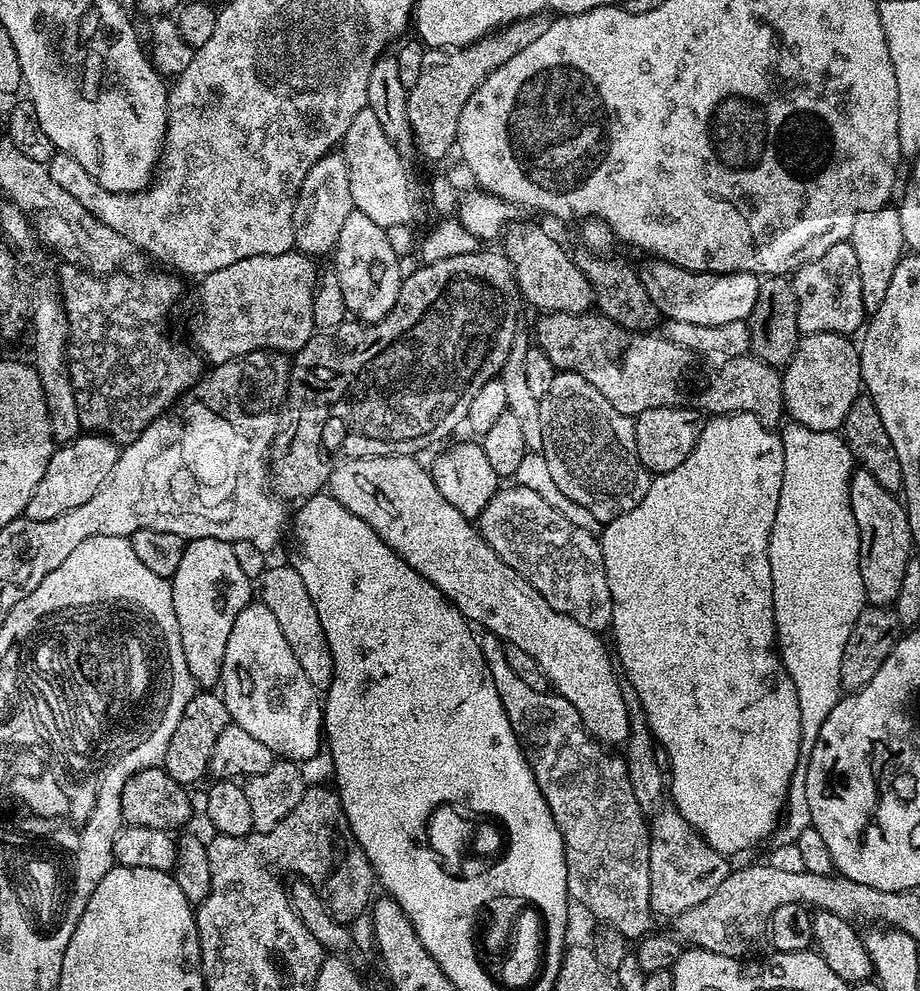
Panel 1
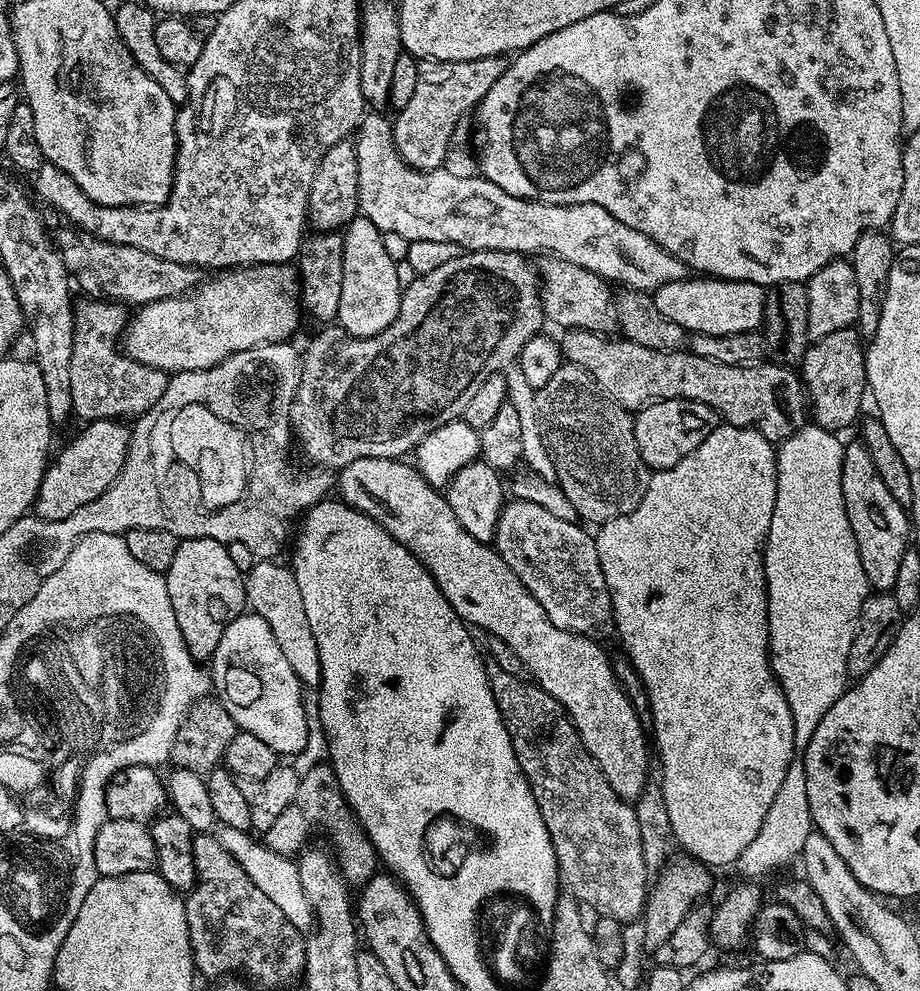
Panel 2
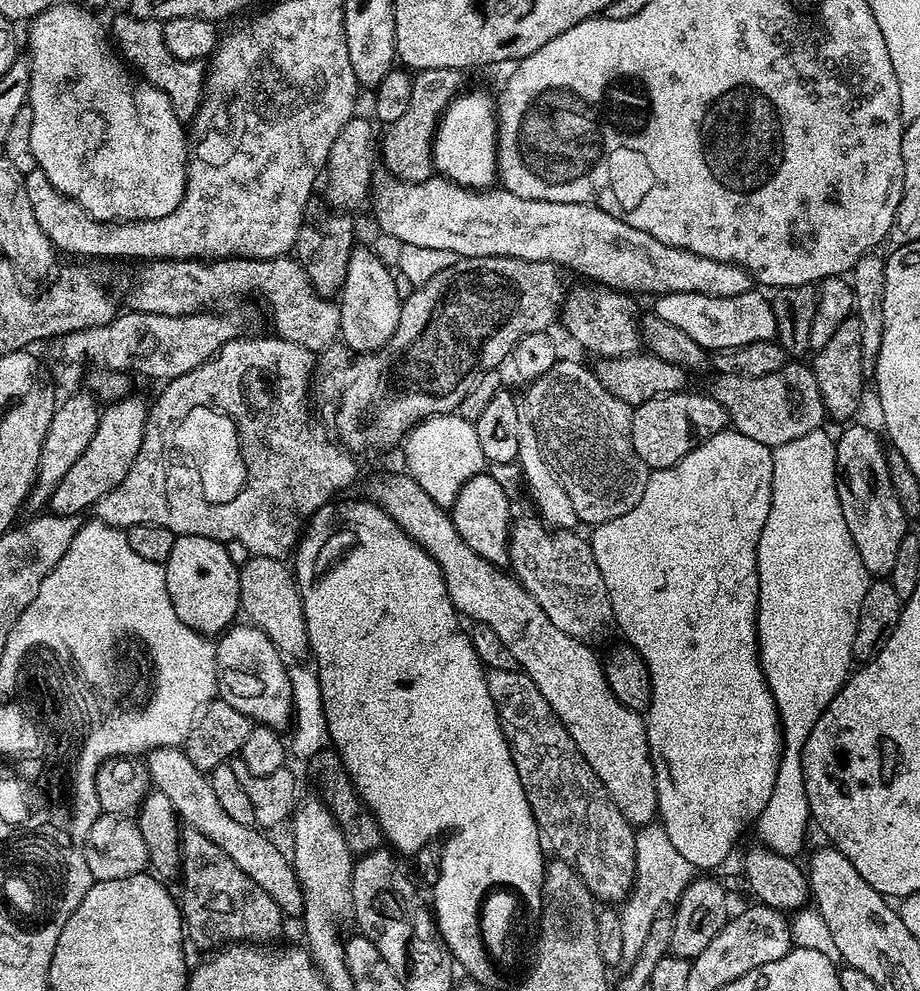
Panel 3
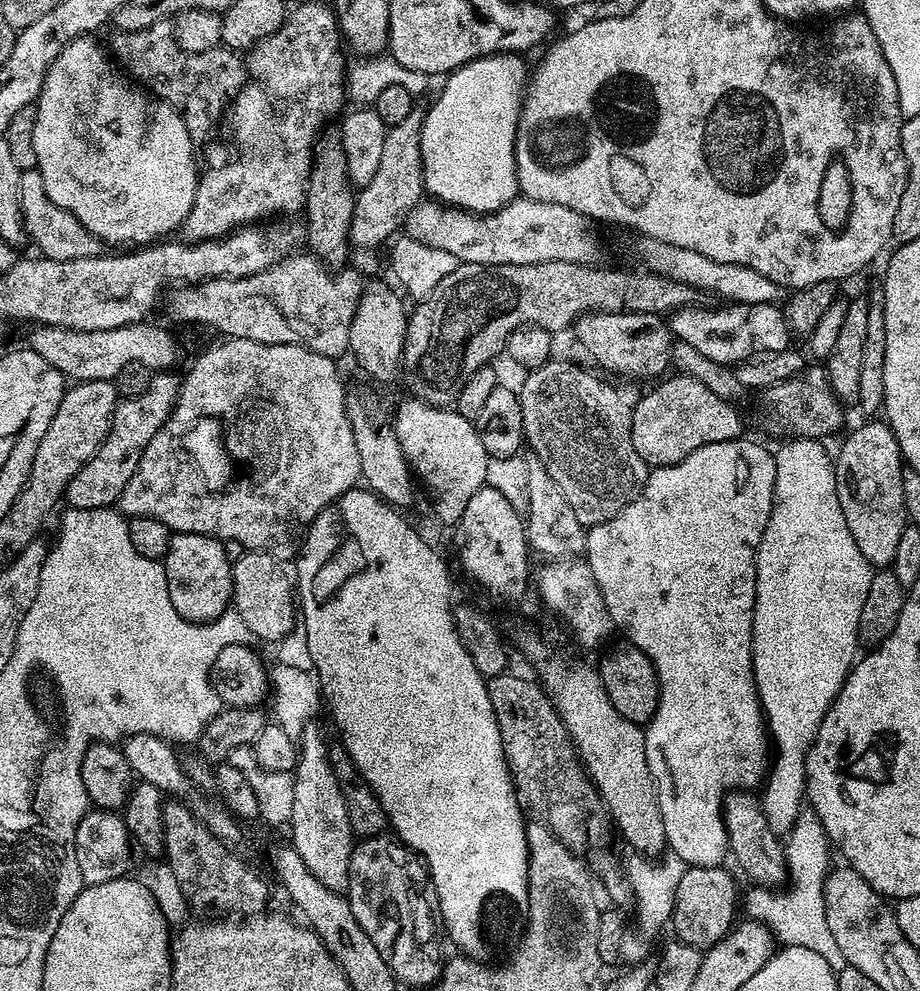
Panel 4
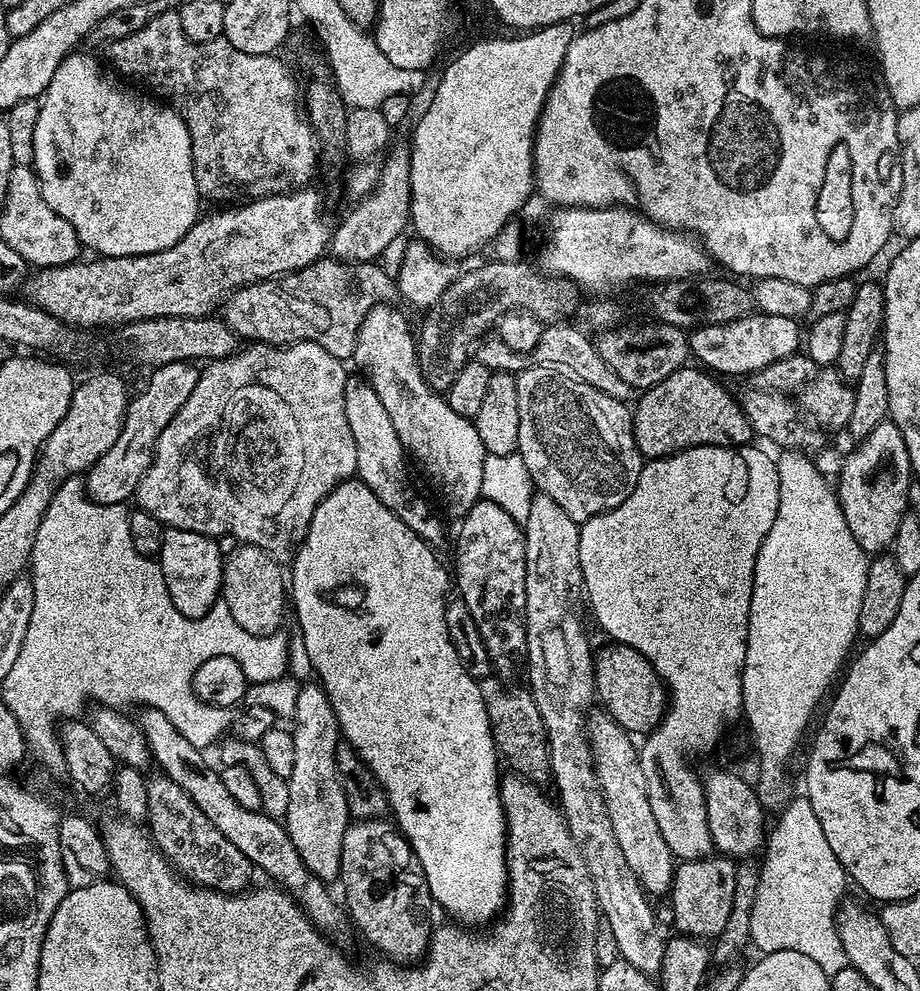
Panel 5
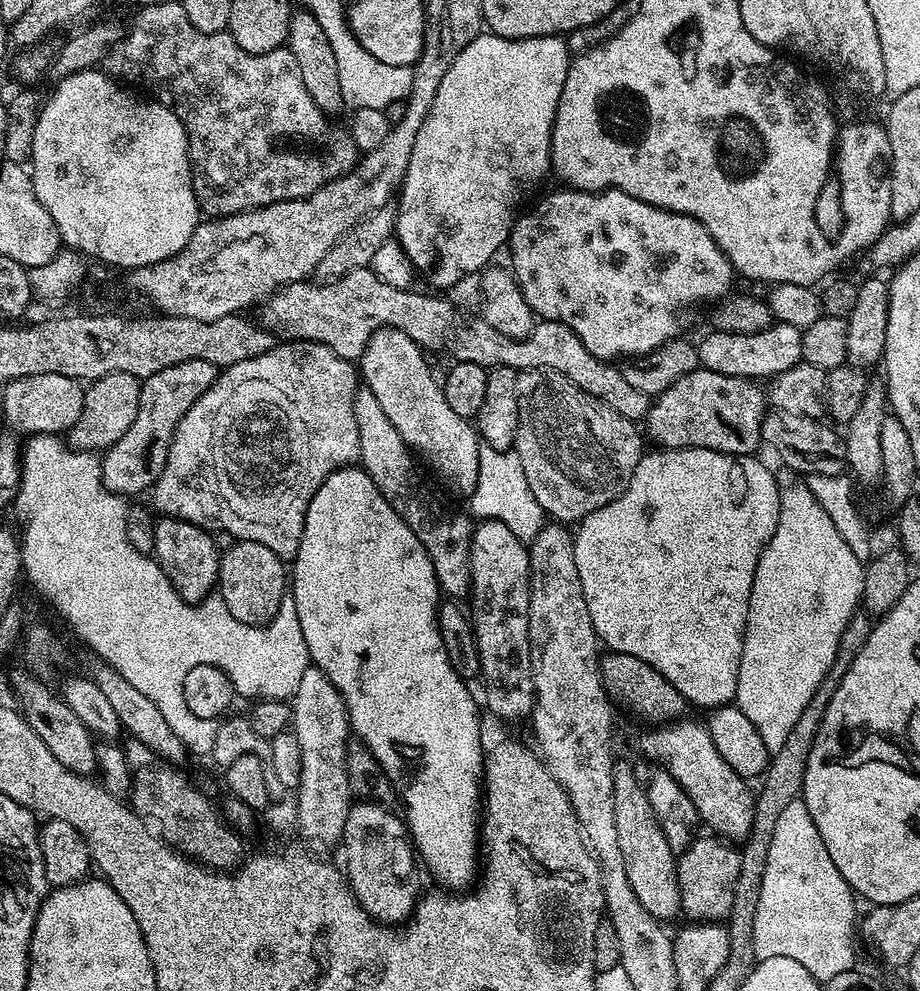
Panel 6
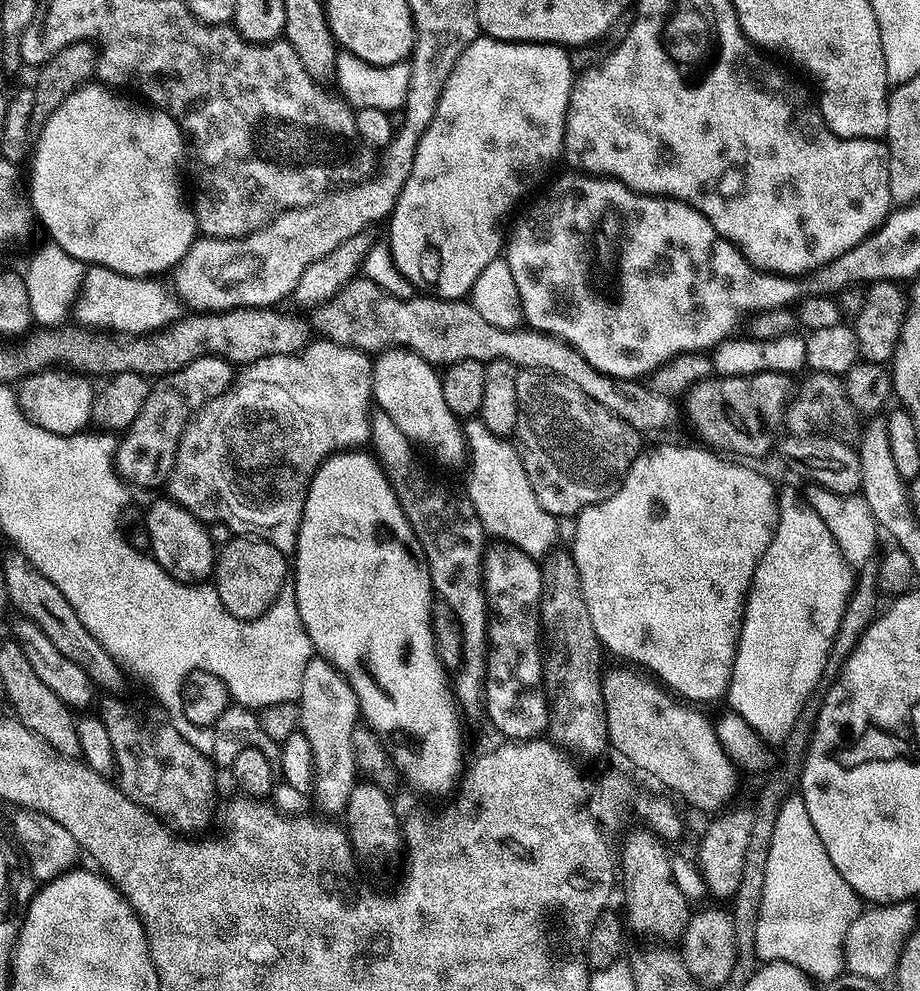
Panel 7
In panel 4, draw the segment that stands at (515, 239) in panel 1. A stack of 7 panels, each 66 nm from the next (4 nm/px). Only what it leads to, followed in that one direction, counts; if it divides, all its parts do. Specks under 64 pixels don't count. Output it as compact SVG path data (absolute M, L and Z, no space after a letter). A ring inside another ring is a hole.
M594 312L576 319L575 332L577 342L608 372L644 380L647 376L663 377L669 371L674 337L659 316L641 312Z

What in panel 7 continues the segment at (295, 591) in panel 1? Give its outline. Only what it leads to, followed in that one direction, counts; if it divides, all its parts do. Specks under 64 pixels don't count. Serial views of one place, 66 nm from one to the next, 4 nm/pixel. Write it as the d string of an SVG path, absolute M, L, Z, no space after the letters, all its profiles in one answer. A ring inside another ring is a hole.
M237 535L216 554L214 583L222 606L239 620L258 620L271 611L290 576L285 553L270 542ZM288 576L288 577L287 577Z

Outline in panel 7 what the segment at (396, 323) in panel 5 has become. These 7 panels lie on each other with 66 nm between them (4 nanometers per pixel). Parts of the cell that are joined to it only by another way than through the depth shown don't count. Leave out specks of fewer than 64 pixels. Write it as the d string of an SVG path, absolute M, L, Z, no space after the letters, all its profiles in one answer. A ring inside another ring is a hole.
M385 348L375 357L372 365L372 395L379 411L390 414L394 426L406 434L413 445L425 444L438 459L456 468L465 463L468 441L464 438L461 421L446 406L440 385L441 373L427 364L418 354L407 348Z

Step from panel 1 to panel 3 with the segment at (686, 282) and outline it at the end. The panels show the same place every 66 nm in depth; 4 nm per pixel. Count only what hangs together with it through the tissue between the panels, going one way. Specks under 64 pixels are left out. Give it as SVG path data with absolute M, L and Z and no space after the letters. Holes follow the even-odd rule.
M760 290L746 294L734 294L734 298L711 296L710 294L666 292L655 297L654 315L670 326L678 326L698 346L709 353L727 352L730 348L741 348L750 342L776 339L776 323L772 301Z

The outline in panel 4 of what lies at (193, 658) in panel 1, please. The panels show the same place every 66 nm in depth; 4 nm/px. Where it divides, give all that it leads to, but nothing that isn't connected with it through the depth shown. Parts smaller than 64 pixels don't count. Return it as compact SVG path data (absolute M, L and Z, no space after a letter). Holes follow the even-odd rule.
M182 532L173 535L162 561L170 601L178 614L196 624L216 620L232 603L232 561L226 558L224 541L214 536Z

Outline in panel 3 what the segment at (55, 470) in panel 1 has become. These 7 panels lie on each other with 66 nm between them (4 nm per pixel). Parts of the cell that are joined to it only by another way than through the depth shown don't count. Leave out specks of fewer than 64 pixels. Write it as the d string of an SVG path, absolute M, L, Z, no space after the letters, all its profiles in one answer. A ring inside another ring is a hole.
M129 394L121 400L113 400L101 411L100 425L90 440L90 446L82 450L78 462L66 470L62 482L58 482L58 490L52 495L51 511L57 516L79 517L80 512L91 509L110 490L114 490L130 474L130 466L134 466L134 458L138 458L138 450L142 450L142 438L146 434L149 401Z

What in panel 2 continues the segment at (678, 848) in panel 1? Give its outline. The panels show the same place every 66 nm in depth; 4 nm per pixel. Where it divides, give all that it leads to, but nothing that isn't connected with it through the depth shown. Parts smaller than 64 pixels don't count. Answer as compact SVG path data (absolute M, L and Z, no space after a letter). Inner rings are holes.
M687 854L673 855L666 867L659 873L660 876L651 881L648 890L648 903L642 913L642 927L644 930L645 949L653 950L662 946L670 934L678 929L682 920L693 907L699 905L704 895L712 888L713 869L703 864L701 860L695 860Z

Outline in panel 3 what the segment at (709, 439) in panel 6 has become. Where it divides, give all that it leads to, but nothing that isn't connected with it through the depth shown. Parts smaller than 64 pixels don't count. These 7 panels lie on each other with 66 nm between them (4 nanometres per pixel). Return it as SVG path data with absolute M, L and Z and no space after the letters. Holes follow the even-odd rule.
M692 391L668 392L665 396L655 396L650 398L650 402L642 402L632 408L630 438L634 442L634 450L638 450L638 458L646 462L648 469L674 466L686 458L690 450L729 427L728 412L712 395L704 393L703 396Z

